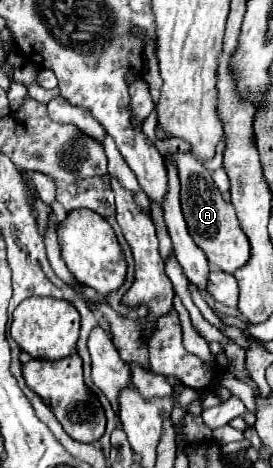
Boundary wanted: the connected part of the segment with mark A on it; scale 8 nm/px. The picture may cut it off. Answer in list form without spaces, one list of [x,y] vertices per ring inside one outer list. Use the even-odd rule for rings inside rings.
[[[177,152],[169,158],[173,166],[177,168],[179,182],[181,182],[181,208],[183,216],[189,228],[191,238],[195,244],[205,252],[211,266],[217,266],[217,270],[233,274],[235,270],[243,268],[247,260],[251,258],[251,244],[245,236],[245,232],[239,226],[239,220],[235,216],[235,210],[231,204],[227,204],[221,196],[221,192],[215,188],[211,172],[195,162],[195,158],[189,152]]]

